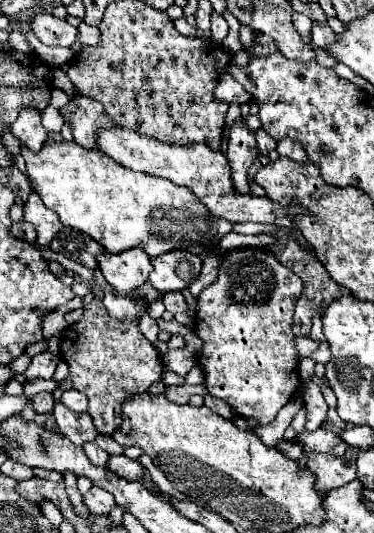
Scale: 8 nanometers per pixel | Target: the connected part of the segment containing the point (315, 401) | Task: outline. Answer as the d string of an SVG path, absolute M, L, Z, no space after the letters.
M310 382L302 394L304 400L304 408L306 408L306 426L304 430L318 430L320 424L326 420L326 412L328 412L328 404L322 398L320 386L316 386L314 382Z

